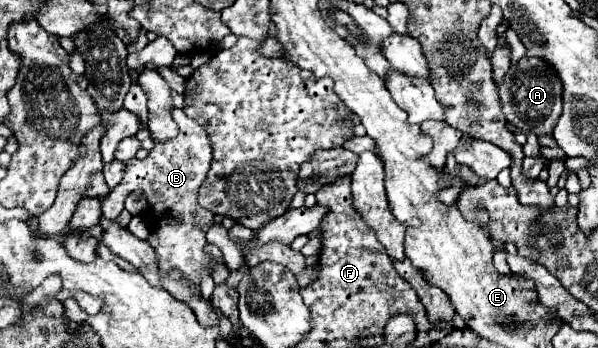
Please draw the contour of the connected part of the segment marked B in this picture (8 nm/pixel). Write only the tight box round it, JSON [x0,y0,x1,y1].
[101,109,215,283]

